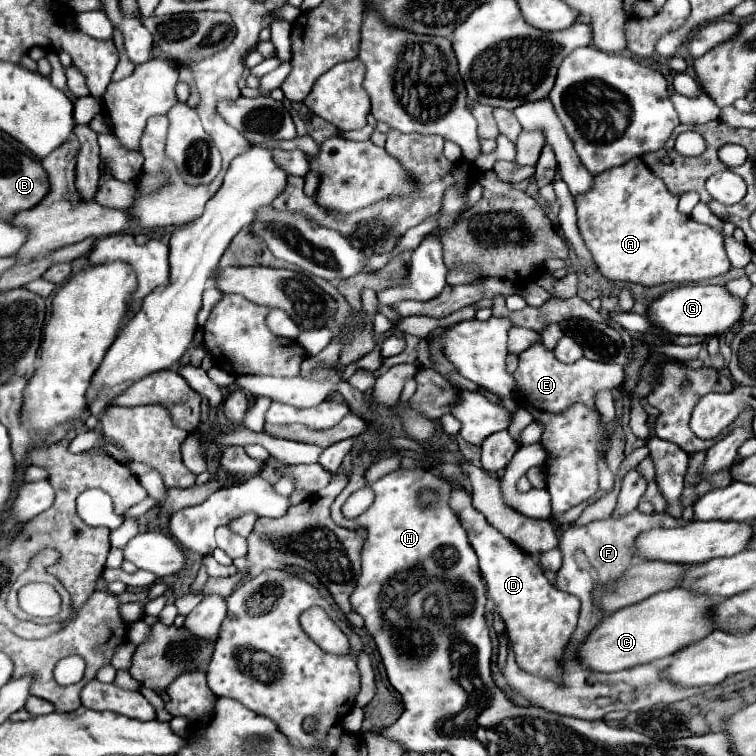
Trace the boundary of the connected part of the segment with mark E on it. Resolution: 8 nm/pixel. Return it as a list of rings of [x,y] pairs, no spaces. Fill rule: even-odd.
[[[536,342],[534,346],[530,346],[520,354],[520,364],[514,372],[514,378],[518,380],[518,386],[522,390],[522,398],[526,404],[532,404],[534,408],[542,408],[548,412],[562,412],[574,402],[582,402],[594,408],[594,394],[598,390],[618,388],[624,382],[626,372],[622,365],[602,364],[586,358],[574,364],[562,364],[556,360],[554,352],[546,350],[542,342]]]

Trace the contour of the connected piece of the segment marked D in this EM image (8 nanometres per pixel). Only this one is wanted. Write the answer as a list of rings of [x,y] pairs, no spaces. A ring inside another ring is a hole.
[[[454,486],[450,506],[460,516],[460,522],[468,532],[468,540],[478,554],[480,572],[488,586],[488,596],[498,604],[518,666],[530,674],[558,680],[562,672],[560,658],[566,642],[570,640],[570,634],[576,628],[580,600],[572,594],[556,590],[542,574],[542,568],[536,564],[538,560],[534,556],[522,552],[514,542],[506,540],[486,522],[480,512],[472,508],[472,496],[468,492]]]

